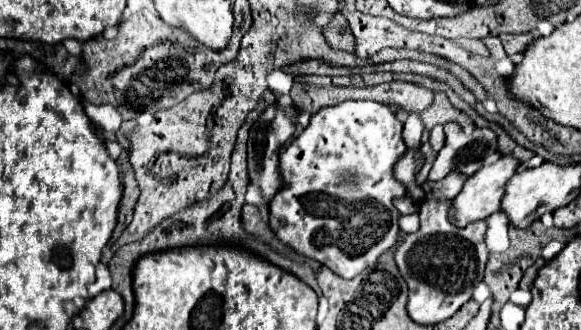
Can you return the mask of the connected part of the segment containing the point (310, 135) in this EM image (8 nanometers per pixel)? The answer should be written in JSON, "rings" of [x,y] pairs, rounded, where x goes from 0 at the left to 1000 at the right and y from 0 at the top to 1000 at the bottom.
{"rings":[[[599,303],[551,327],[534,358],[527,394],[520,394],[482,473],[478,509],[485,509],[485,567],[465,612],[465,691],[509,764],[544,782],[582,836],[616,836],[627,812],[644,806],[647,788],[685,733],[688,642],[675,606],[695,600],[702,576],[678,533],[678,503],[695,467],[692,370],[678,352],[671,321],[657,309]]]}

